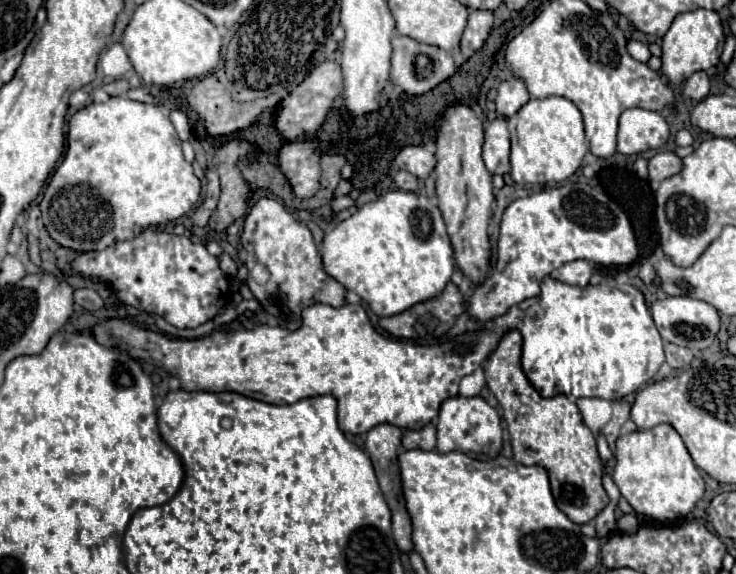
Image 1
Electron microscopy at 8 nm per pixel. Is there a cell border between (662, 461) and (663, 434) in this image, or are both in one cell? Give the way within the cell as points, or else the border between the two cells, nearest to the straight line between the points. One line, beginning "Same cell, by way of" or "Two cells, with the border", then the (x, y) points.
Same cell, by way of (659, 448)

